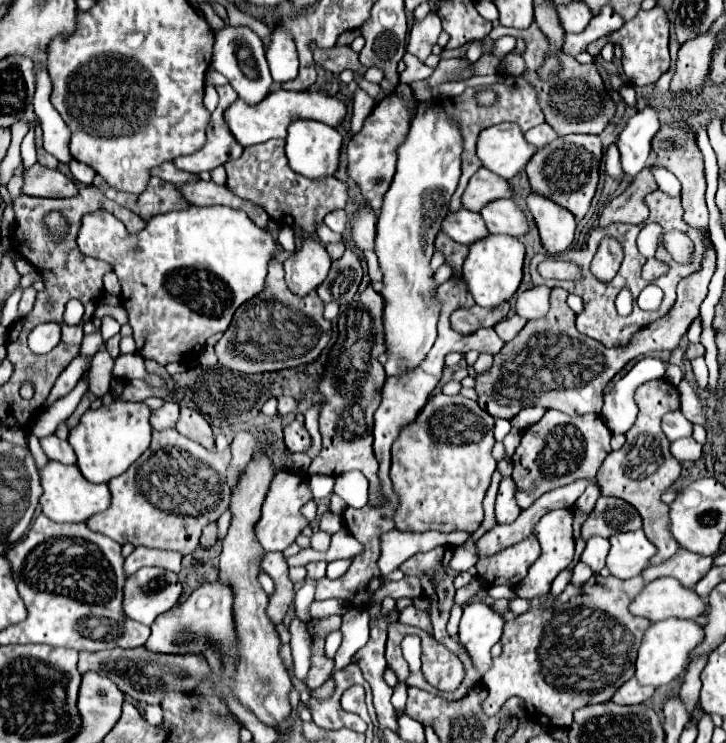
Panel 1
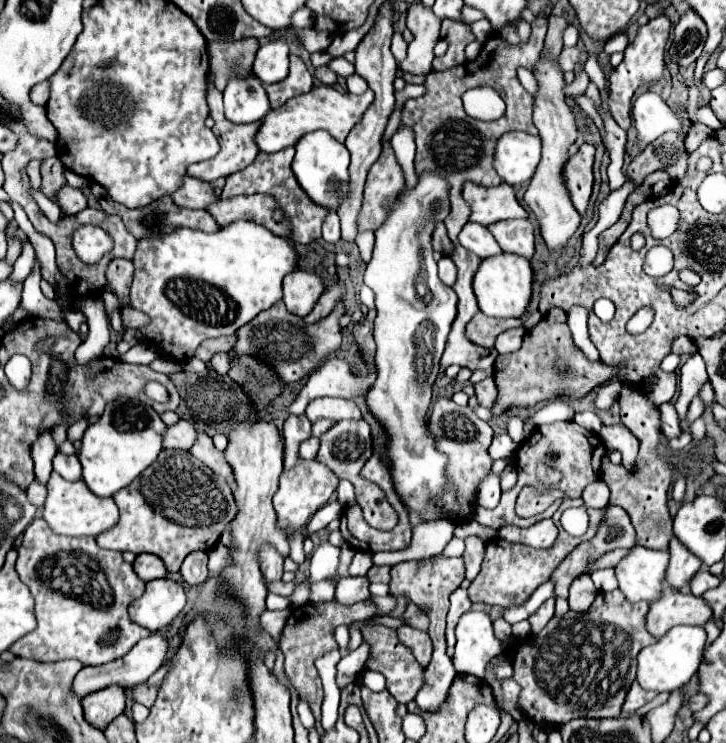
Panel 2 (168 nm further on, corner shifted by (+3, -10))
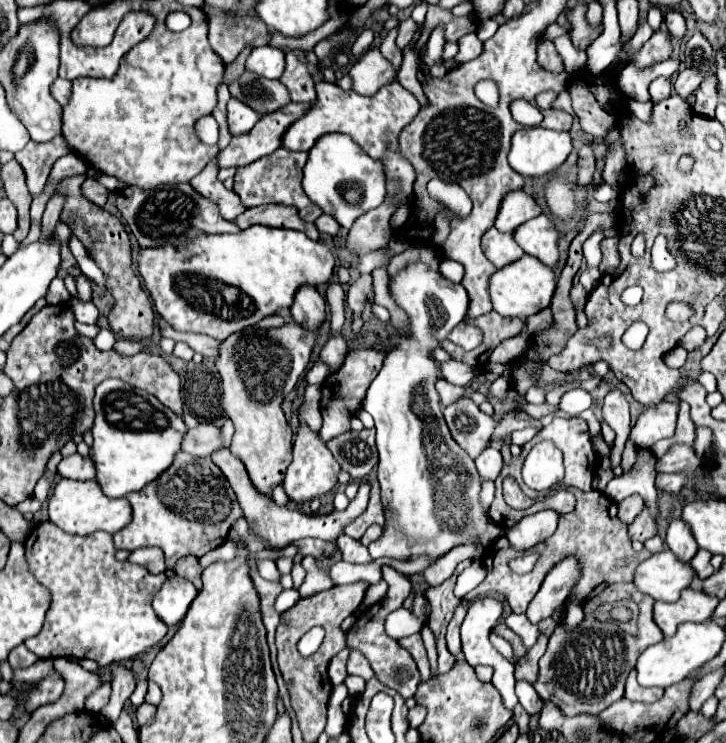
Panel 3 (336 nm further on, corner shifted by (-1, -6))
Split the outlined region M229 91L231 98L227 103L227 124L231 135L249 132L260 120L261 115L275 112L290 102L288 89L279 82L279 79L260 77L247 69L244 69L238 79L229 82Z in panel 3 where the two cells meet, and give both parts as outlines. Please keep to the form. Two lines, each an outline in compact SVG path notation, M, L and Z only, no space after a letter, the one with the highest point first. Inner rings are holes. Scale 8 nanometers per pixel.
M247 69L229 82L229 91L231 97L242 100L260 115L275 112L290 102L288 89L279 79L260 77Z
M231 97L227 103L227 124L231 135L249 132L261 115L242 100Z

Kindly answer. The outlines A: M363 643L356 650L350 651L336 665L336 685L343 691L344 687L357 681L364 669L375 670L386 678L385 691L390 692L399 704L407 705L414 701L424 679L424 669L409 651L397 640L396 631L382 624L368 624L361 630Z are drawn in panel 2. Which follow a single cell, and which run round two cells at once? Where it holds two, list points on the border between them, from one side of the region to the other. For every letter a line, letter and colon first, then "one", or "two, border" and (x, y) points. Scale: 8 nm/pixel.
A: two, border (363, 643), (368, 647), (368, 655), (364, 662), (365, 668)

